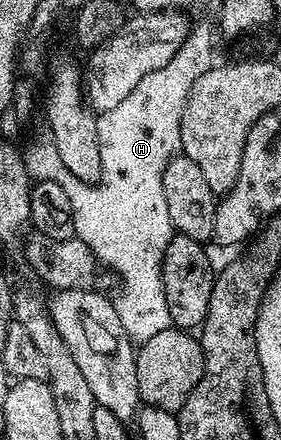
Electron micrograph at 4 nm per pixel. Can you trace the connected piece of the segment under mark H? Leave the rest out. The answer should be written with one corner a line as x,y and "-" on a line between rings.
209,26
190,29
184,44
163,68
143,76
139,84
115,108
104,111
96,119
99,140
101,176
96,184
90,184
75,176
65,178
61,174
58,184
66,189
73,209
76,237
87,246
102,267
114,270
121,277
121,299
115,305
119,312
119,324
134,343
142,344
171,326
167,299
161,279
161,261
164,250
175,233
171,216
167,216
167,200
163,200
163,168
181,150
181,117
191,92
191,84
215,65
213,58
213,30

